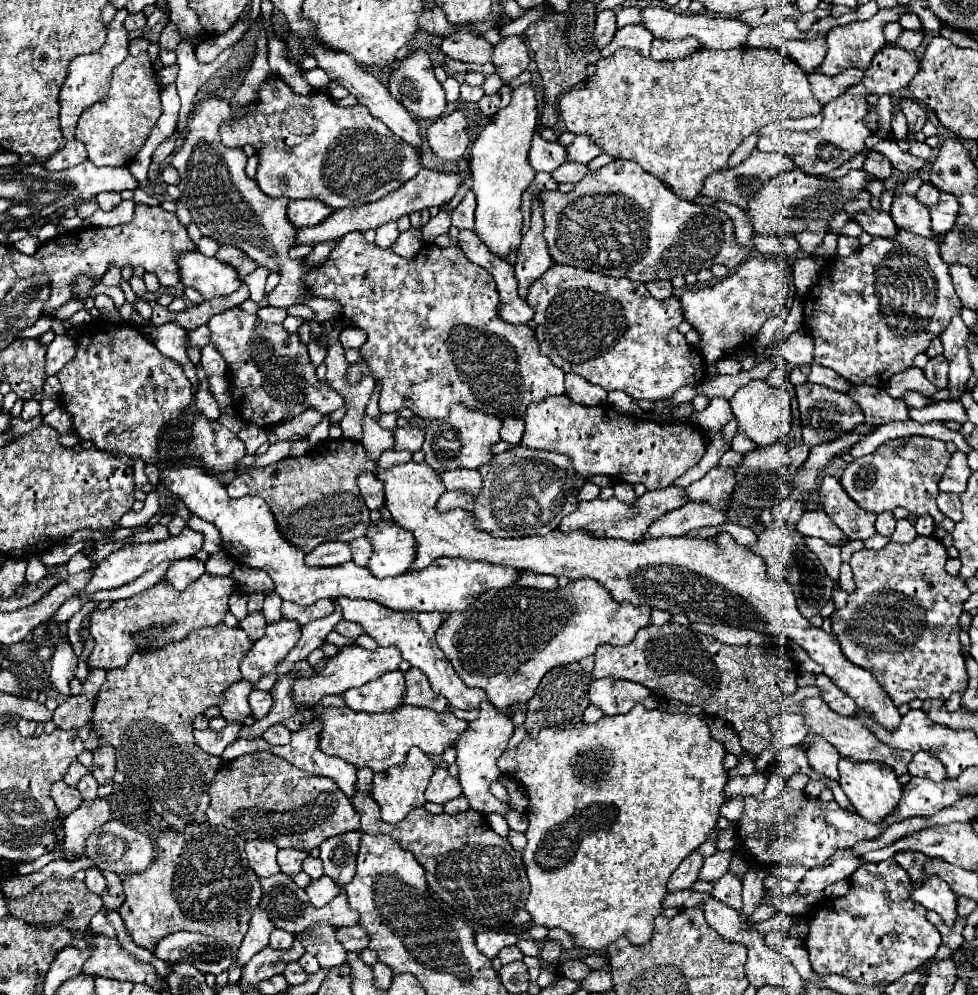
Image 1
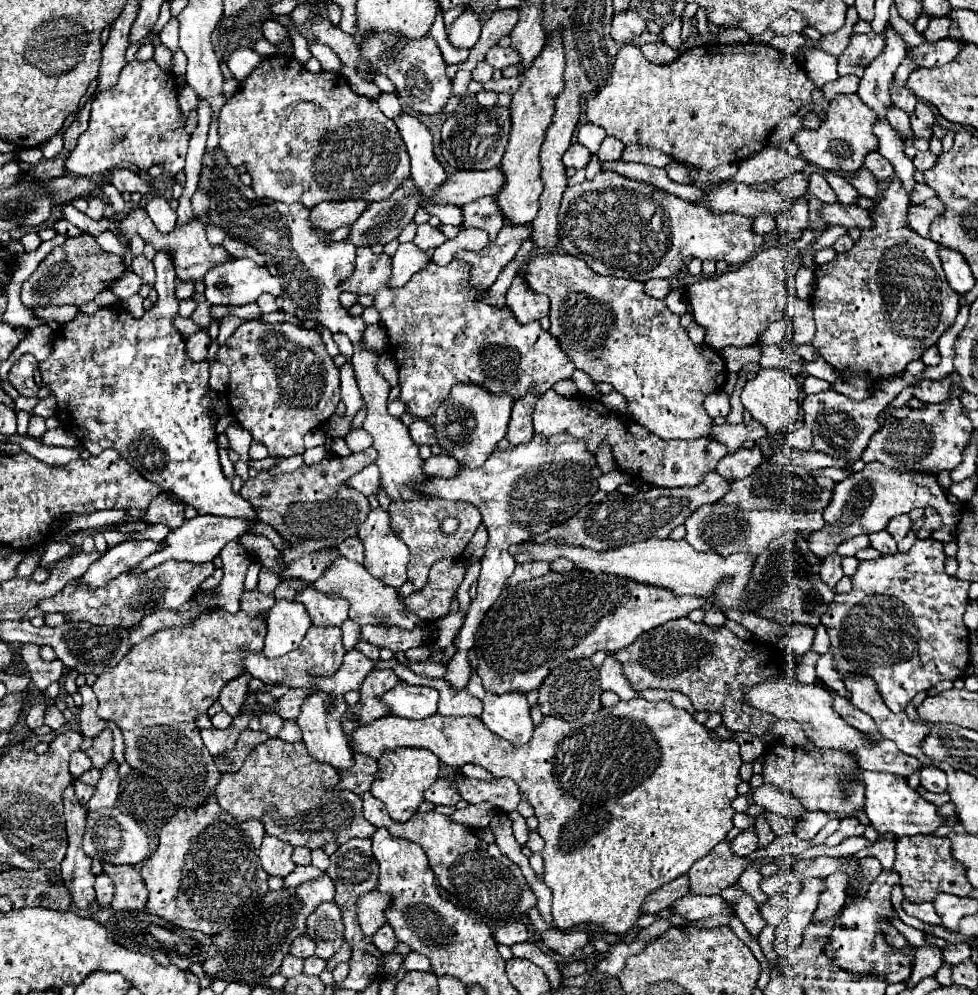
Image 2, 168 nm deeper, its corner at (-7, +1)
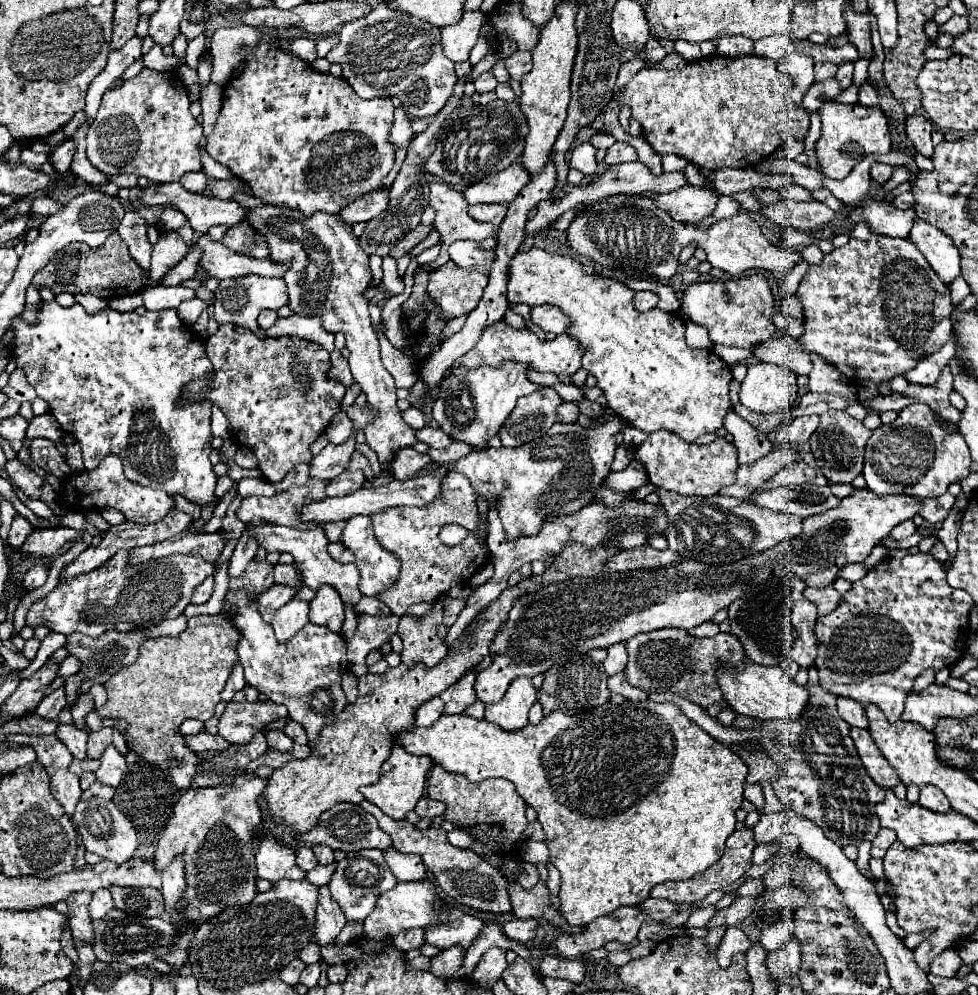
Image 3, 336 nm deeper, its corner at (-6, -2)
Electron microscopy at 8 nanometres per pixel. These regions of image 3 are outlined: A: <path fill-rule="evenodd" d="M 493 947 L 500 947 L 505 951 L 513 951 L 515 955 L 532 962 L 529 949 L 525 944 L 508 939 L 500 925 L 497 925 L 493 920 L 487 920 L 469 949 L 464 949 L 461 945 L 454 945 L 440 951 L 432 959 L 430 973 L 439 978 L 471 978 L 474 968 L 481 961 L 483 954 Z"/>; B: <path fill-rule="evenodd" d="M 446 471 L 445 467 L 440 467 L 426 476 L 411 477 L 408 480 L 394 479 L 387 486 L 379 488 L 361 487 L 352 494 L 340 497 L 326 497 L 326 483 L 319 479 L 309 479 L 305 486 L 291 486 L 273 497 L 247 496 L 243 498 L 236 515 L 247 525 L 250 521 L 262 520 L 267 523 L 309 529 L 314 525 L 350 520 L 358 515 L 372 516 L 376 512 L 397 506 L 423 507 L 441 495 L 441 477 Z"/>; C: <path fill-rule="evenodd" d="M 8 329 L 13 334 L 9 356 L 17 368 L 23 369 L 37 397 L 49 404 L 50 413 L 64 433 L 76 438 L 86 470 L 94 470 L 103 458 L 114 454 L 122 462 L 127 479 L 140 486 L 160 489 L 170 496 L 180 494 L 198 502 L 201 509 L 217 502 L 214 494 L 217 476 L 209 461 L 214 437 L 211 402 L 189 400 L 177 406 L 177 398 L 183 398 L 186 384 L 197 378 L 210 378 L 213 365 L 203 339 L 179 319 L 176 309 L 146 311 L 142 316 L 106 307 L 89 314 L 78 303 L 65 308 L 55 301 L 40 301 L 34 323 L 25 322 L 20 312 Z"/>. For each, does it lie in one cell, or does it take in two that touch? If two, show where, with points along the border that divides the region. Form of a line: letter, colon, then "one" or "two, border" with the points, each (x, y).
A: two, border (466, 949), (462, 965), (451, 976)
B: two, border (325, 497), (308, 497), (296, 510), (303, 521), (309, 521), (314, 524)
C: one

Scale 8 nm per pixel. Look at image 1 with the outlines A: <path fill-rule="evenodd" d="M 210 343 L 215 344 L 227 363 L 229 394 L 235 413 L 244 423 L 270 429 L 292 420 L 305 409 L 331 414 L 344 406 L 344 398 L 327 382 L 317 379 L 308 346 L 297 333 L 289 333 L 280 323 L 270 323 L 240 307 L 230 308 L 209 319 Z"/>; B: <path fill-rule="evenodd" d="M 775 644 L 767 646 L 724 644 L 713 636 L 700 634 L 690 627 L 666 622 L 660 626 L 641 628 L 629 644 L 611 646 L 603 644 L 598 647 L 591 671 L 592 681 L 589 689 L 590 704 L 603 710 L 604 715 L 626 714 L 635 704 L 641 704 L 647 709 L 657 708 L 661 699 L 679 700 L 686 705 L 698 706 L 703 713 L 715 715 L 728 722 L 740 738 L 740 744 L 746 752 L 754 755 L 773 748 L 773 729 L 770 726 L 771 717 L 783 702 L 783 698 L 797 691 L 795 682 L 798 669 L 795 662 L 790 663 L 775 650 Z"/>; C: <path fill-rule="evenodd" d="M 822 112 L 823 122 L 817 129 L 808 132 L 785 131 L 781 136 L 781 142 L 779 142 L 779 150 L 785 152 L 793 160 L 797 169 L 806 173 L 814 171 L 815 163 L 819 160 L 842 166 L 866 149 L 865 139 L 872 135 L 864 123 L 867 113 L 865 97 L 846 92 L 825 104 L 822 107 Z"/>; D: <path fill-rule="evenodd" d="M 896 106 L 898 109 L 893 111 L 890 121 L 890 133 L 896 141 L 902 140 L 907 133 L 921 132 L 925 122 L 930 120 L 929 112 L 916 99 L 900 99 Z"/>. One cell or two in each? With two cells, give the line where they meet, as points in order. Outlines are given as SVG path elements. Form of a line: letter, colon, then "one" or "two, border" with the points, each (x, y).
A: one
B: two, border (592, 679), (612, 676), (618, 679), (641, 683), (660, 699)
C: one
D: two, border (898, 109), (905, 116), (909, 132)

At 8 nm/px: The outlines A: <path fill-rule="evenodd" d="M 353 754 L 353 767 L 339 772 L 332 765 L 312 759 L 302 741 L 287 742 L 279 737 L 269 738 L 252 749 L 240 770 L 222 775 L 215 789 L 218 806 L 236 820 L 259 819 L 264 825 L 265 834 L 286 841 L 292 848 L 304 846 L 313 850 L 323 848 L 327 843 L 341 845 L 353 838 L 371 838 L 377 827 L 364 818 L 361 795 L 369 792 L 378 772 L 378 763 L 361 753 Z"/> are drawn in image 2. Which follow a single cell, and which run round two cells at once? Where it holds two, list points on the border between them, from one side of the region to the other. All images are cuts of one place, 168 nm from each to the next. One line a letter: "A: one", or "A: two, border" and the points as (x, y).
A: two, border (339, 772), (339, 781), (335, 787), (337, 789), (349, 790), (360, 796)

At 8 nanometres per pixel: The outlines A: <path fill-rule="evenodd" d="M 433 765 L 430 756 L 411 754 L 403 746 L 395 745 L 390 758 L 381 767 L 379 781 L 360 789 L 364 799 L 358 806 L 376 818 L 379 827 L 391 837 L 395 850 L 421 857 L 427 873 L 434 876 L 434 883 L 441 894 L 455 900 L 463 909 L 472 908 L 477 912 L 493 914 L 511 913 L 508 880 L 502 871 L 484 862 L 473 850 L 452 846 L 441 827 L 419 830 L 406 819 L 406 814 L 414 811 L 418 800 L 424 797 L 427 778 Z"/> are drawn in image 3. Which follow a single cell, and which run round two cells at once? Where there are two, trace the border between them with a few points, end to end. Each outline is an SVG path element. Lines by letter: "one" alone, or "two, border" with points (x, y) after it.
A: two, border (364, 799), (368, 799), (395, 819), (405, 819)

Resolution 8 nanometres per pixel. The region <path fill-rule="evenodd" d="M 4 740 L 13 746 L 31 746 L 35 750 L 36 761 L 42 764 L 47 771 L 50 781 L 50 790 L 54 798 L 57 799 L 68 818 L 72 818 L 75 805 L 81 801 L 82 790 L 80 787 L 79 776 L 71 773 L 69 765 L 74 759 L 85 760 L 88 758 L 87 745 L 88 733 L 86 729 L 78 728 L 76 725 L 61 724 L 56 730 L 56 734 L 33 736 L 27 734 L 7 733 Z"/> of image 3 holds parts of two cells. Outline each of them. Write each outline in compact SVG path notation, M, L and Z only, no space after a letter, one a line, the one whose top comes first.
M61 724L56 730L56 735L59 740L65 743L74 759L85 760L88 758L86 729L78 728L76 725Z
M7 733L4 740L13 746L31 746L35 750L36 761L47 771L50 790L68 818L72 818L75 805L81 801L82 790L79 776L71 773L69 765L74 760L67 746L56 734L33 736Z

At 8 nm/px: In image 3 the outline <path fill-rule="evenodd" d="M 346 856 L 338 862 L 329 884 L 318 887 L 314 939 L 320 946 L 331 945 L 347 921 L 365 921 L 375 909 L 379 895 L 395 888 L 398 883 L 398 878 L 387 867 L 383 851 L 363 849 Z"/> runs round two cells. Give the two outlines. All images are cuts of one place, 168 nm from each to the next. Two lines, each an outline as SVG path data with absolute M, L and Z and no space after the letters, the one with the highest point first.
M363 849L347 853L346 856L344 860L338 862L338 868L328 884L329 889L348 921L365 921L375 909L379 895L395 888L398 878L387 867L381 850Z
M329 885L318 887L314 927L315 942L320 946L331 945L347 921L343 911L340 910L339 903L332 897Z

